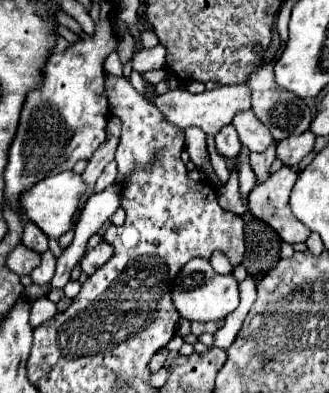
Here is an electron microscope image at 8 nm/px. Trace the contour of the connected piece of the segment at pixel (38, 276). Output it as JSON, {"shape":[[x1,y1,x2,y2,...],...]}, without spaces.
{"shape":[[47,249,45,253,41,253,39,267,35,267,31,271,31,279,33,279,33,283,47,287,49,281,53,279,53,273,55,273,55,255,51,253,51,249]]}

